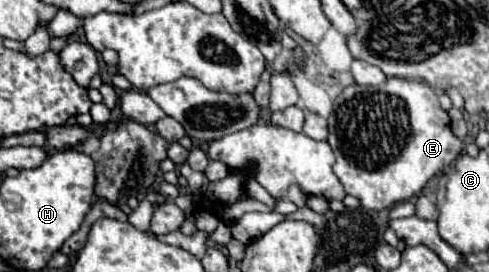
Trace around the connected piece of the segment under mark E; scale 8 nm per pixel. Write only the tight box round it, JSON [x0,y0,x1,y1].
[327,78,463,210]

